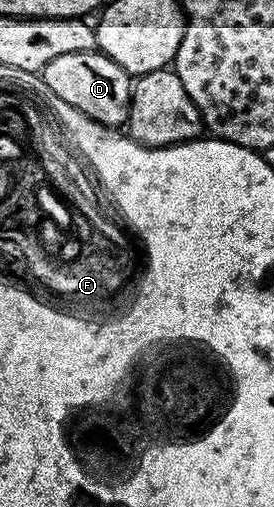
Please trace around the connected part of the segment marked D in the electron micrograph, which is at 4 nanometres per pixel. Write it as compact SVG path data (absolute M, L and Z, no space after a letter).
M86 50L69 52L69 56L57 56L57 60L49 60L49 64L45 64L41 76L45 84L49 84L49 88L61 96L61 100L65 100L65 104L73 104L73 108L94 122L119 128L131 117L132 75L125 73L112 58L107 58L101 52Z

